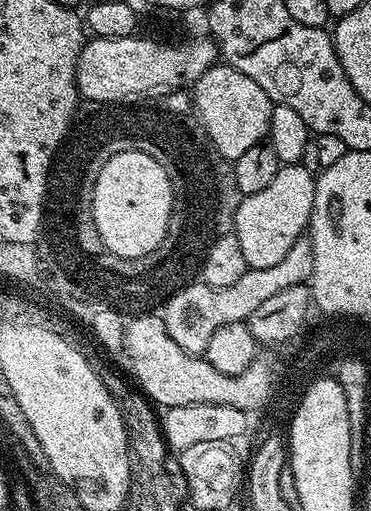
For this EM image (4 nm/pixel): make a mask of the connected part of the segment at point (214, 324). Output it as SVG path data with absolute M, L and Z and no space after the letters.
M305 235L296 240L294 247L290 247L286 259L274 263L274 267L248 268L242 279L237 279L235 283L230 283L229 287L221 290L192 288L182 293L169 306L169 328L176 340L180 341L181 348L187 353L203 355L218 327L226 327L226 323L247 322L248 317L254 315L254 311L258 311L258 307L262 307L266 299L278 295L278 291L286 291L286 287L311 282L313 271L312 238Z

